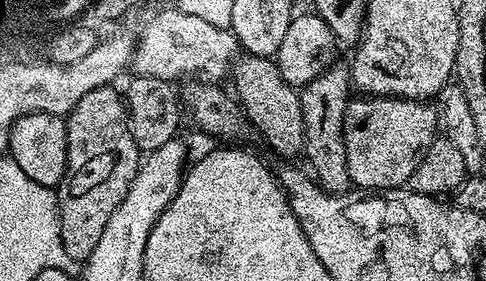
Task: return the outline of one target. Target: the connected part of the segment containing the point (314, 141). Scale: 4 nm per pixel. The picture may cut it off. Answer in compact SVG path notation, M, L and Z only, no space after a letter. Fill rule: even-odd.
M329 65L320 76L299 88L302 105L302 125L304 126L303 158L308 158L307 166L320 185L321 191L330 195L345 194L353 186L350 173L346 169L346 145L344 144L344 115L350 102L350 71L347 66Z

